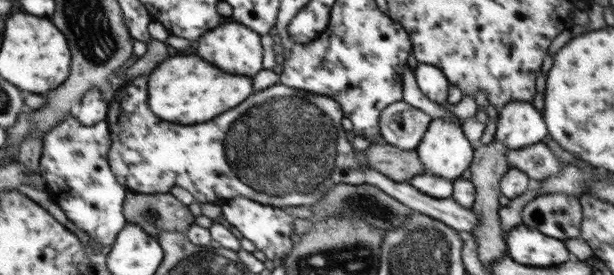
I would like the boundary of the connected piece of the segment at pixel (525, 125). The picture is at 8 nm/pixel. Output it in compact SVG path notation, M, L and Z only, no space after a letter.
M509 101L498 108L497 138L509 149L541 142L548 134L542 112L527 101Z

